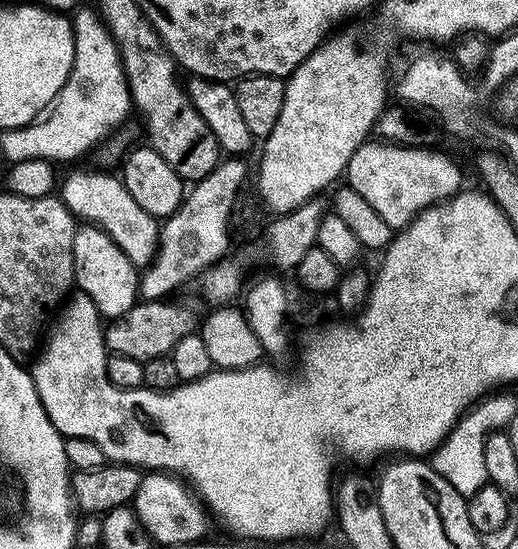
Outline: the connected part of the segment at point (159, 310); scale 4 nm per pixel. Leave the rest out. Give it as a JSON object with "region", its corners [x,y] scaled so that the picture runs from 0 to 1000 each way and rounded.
{"region":[[[272,545],[251,565],[243,565],[243,572],[222,577],[210,588],[216,592],[201,597],[203,636],[214,647],[237,645],[243,652],[259,652],[272,659],[326,647],[336,638],[336,630],[344,630],[347,617],[373,610],[382,597],[376,557],[340,545]]]}

